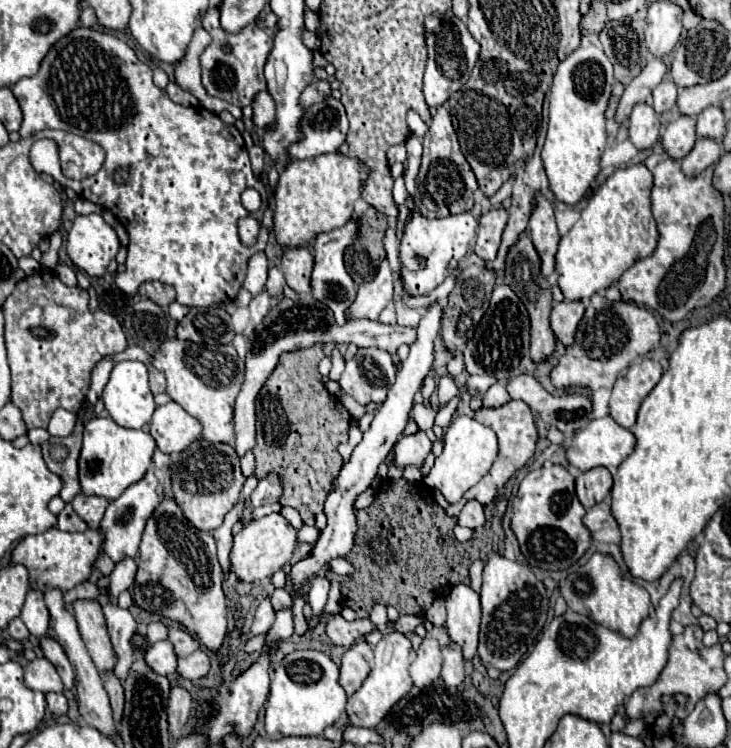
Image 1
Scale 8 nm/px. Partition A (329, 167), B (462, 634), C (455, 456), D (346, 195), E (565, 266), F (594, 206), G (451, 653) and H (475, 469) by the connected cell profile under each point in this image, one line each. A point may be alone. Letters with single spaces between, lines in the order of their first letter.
A D
B
C H
E F
G

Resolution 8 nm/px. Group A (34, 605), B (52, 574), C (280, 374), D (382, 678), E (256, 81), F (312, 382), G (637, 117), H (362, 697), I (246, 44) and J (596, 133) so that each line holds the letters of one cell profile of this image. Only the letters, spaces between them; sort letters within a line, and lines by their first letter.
A
B
C F
D H
E I
G
J

